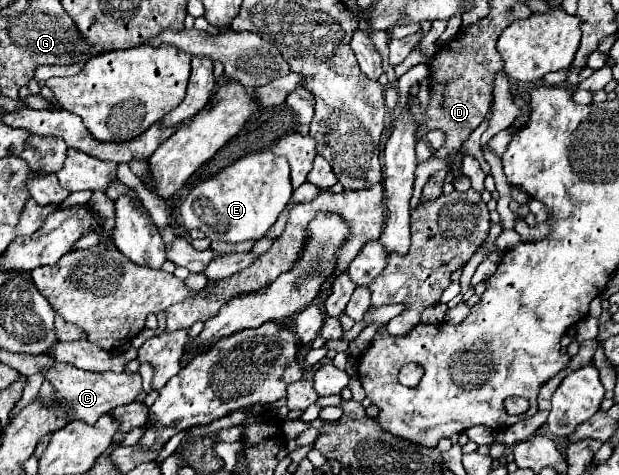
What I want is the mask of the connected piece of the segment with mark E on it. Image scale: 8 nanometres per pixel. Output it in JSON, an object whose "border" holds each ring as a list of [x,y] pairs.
{"border":[[[264,150],[248,154],[212,178],[202,180],[182,202],[180,216],[186,230],[196,228],[202,230],[210,240],[238,244],[244,240],[260,240],[278,220],[290,196],[292,184],[288,160]]]}

